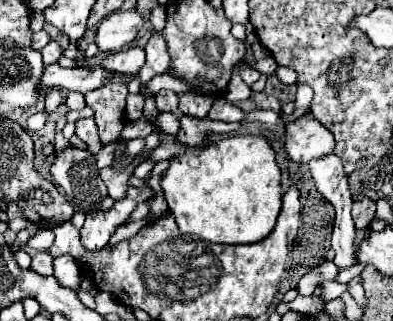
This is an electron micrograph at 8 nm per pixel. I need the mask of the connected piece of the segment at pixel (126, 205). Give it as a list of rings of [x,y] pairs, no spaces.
[[[129,187],[127,195],[119,201],[115,201],[115,205],[109,211],[87,213],[87,219],[81,227],[83,247],[89,251],[103,249],[109,243],[109,237],[115,233],[115,229],[129,221],[137,203],[141,203],[149,197],[149,191],[151,191],[149,187],[143,187],[143,189]]]

